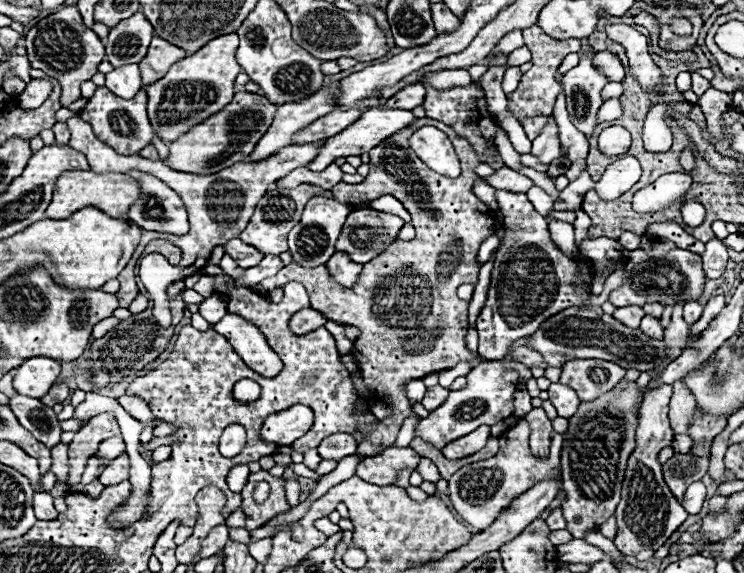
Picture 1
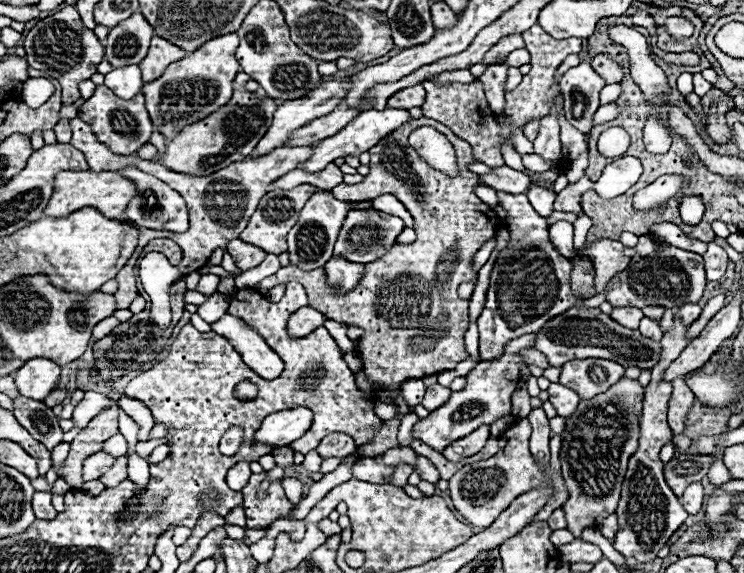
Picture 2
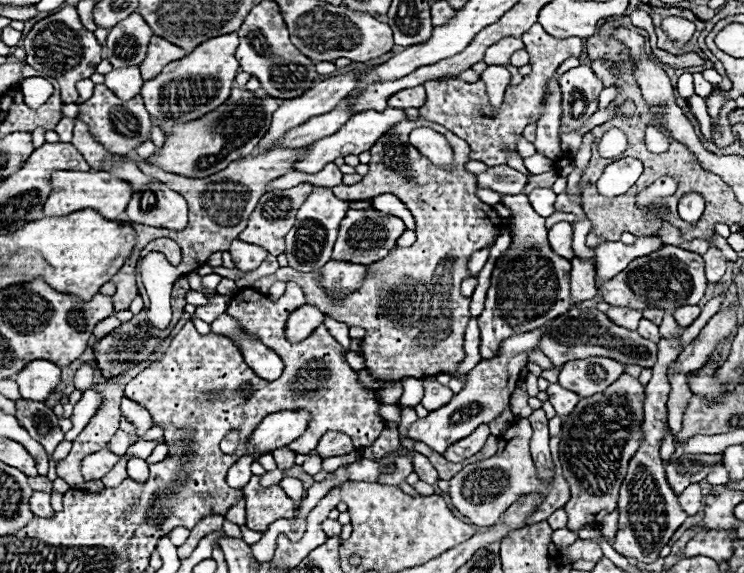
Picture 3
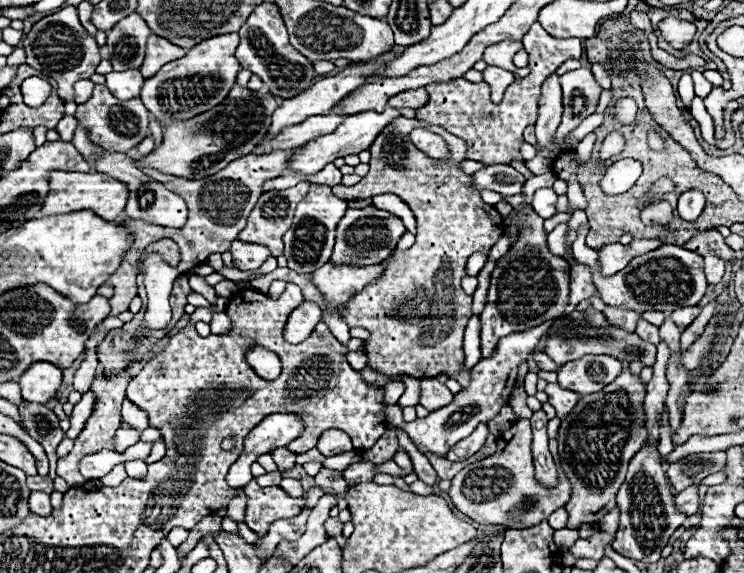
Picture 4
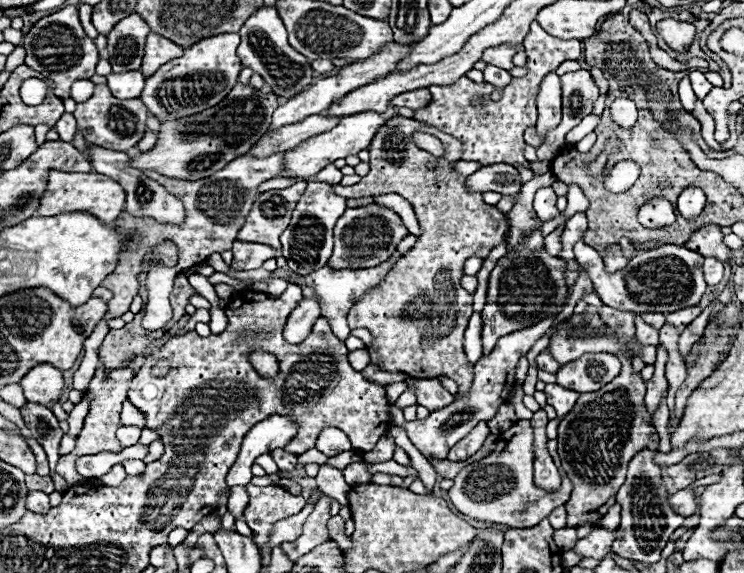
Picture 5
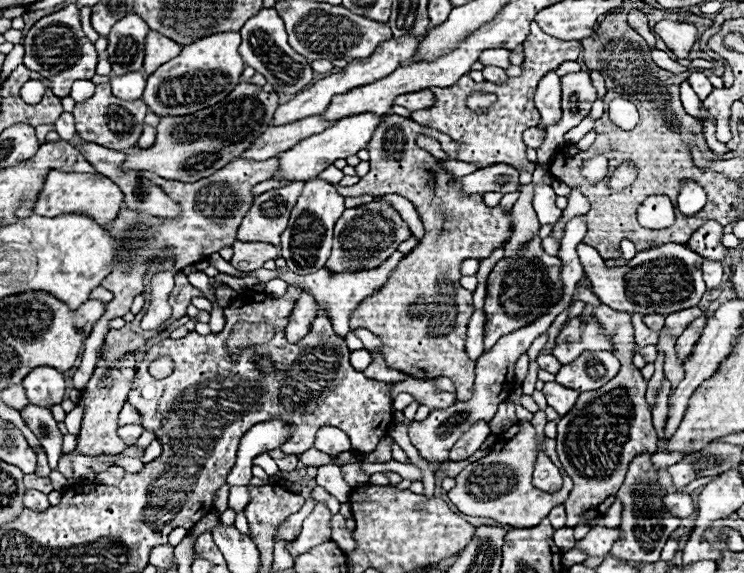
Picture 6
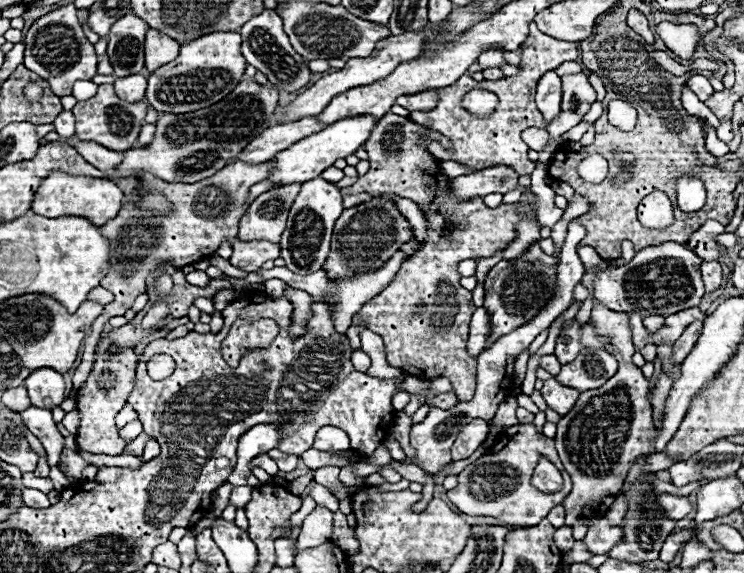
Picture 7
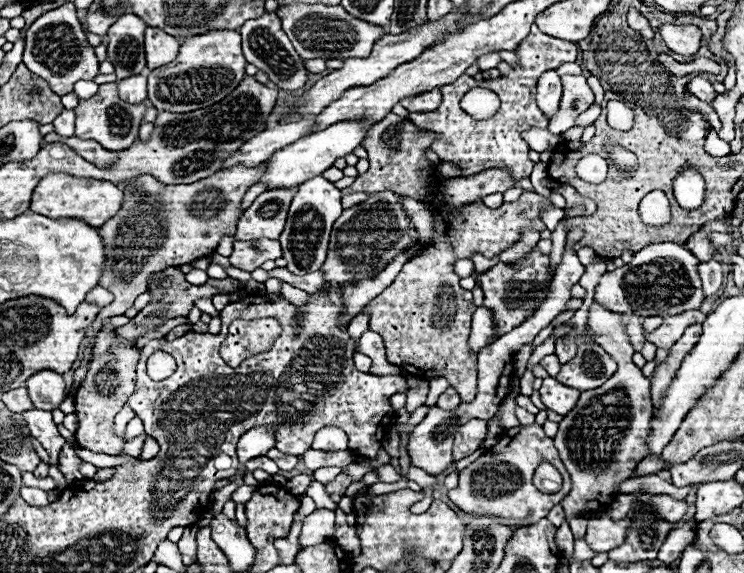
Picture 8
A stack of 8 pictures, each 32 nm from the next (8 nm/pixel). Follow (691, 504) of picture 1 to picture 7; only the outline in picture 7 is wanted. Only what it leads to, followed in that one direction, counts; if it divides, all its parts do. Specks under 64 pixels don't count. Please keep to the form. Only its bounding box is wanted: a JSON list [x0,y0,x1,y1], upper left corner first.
[656,494,690,520]

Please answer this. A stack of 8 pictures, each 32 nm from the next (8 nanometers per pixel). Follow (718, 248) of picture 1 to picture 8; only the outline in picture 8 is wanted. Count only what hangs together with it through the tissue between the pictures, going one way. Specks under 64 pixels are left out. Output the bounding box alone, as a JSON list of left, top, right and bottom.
[698,260,722,298]

